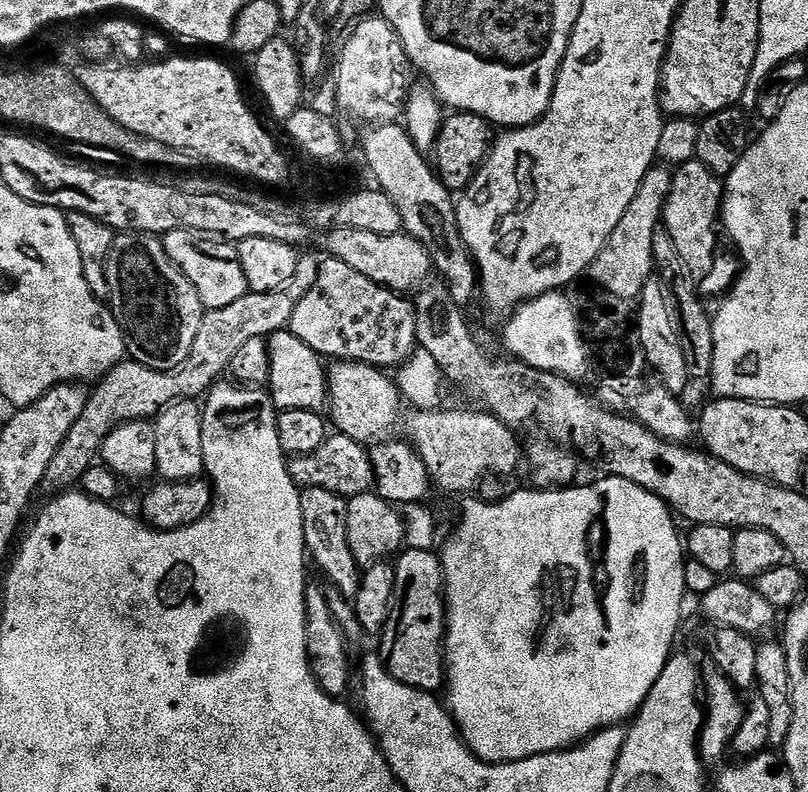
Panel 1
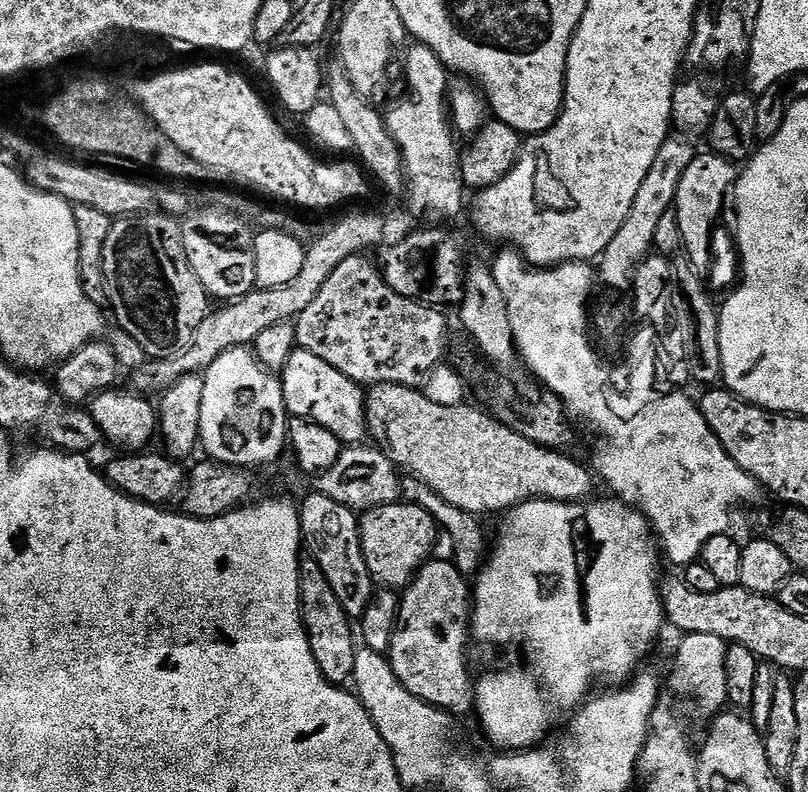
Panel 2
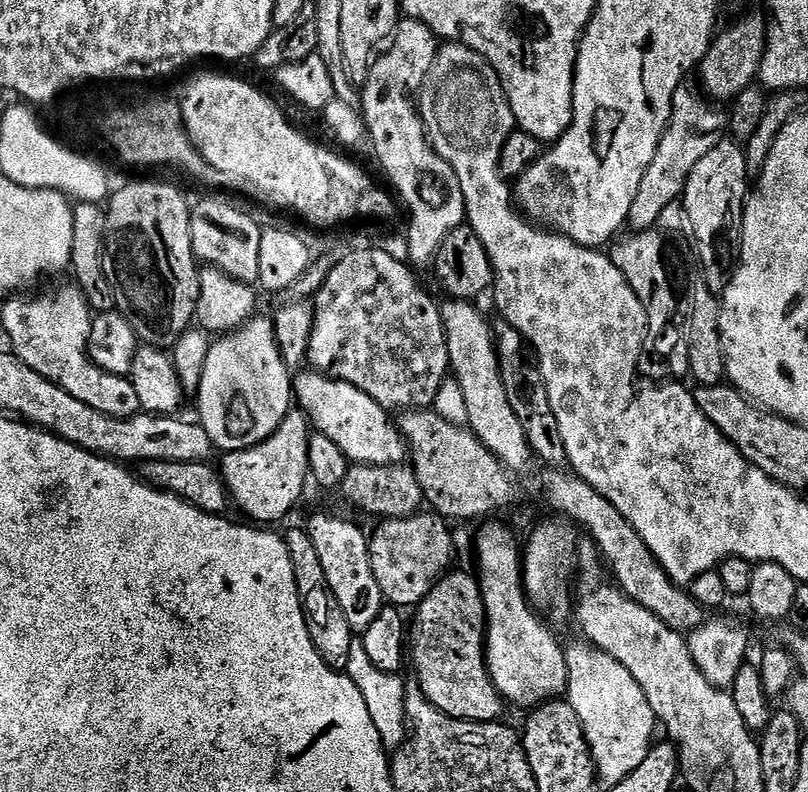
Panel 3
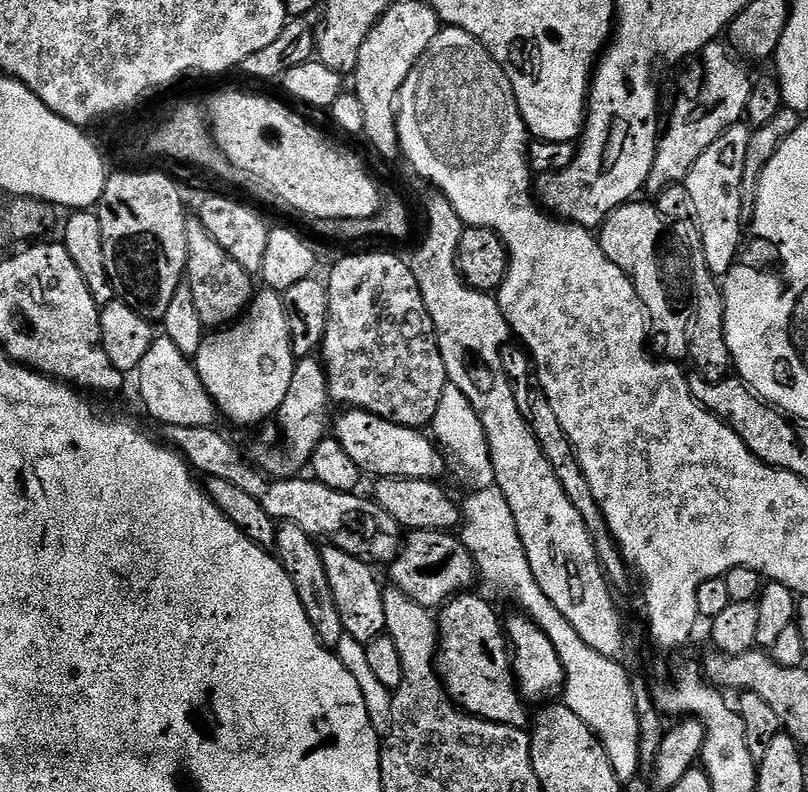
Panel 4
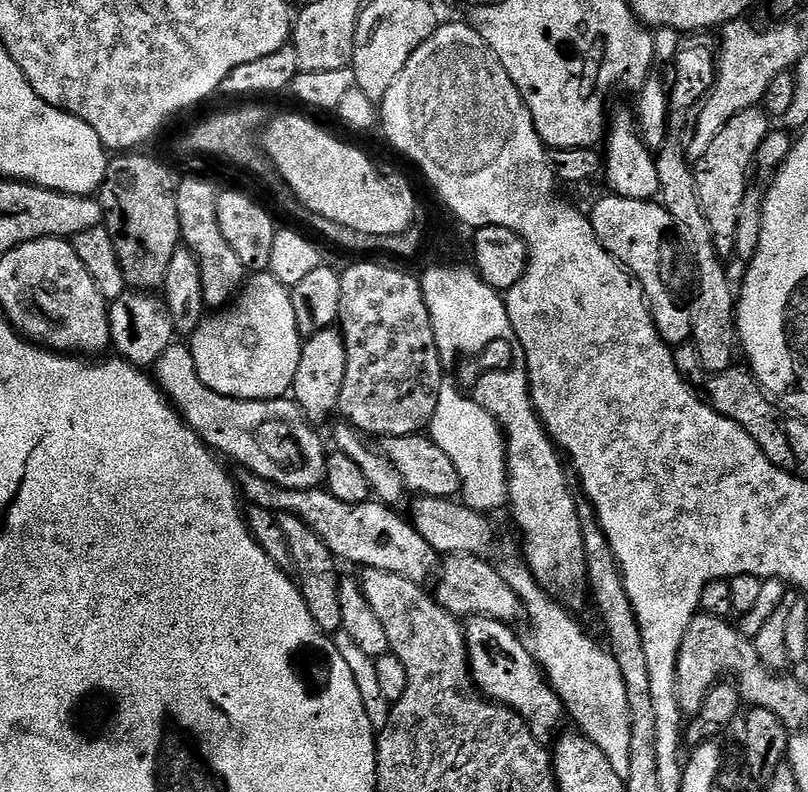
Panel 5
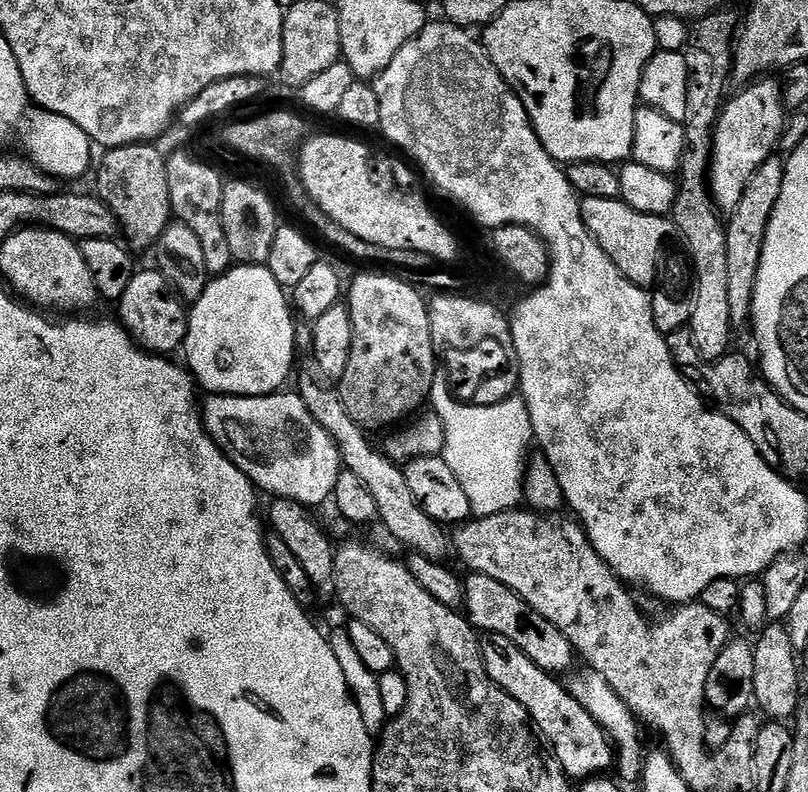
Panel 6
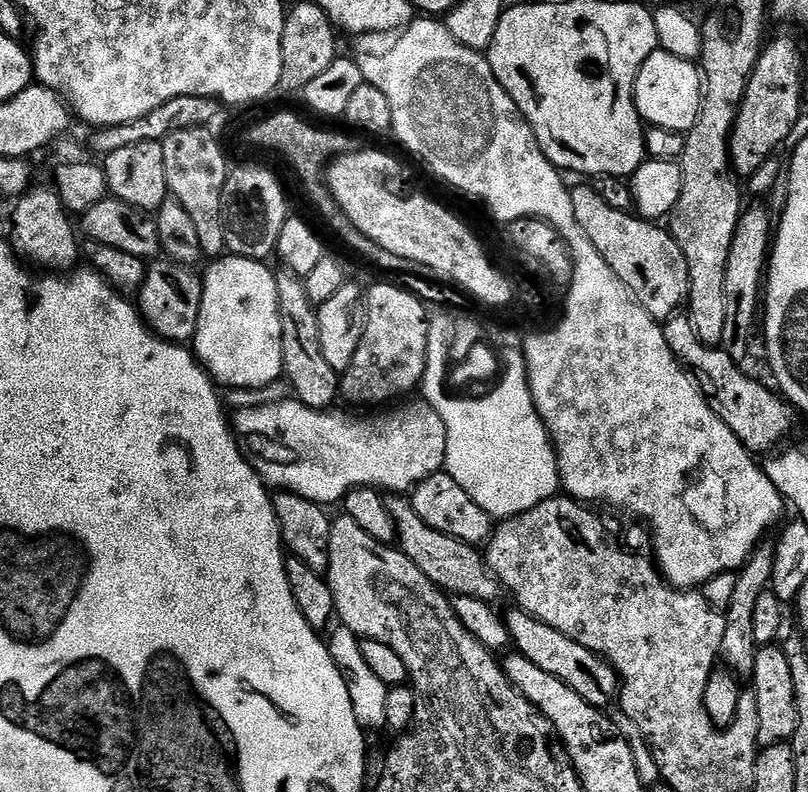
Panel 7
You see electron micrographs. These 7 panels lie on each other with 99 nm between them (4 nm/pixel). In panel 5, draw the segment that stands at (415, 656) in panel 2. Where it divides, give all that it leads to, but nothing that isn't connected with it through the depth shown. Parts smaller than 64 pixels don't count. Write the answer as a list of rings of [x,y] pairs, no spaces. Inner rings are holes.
[[[474,616],[467,621],[464,640],[468,644],[472,683],[489,700],[504,704],[518,713],[528,723],[536,740],[548,742],[557,735],[556,727],[560,719],[565,719],[564,704],[536,663],[527,643],[521,637],[520,640],[516,637],[516,630],[513,625],[503,624],[501,620],[489,616]]]

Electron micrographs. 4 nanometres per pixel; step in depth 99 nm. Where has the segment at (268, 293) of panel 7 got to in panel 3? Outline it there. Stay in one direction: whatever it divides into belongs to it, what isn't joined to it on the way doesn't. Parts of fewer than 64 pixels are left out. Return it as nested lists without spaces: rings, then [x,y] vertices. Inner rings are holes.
[[[262,316],[253,317],[241,329],[236,329],[235,332],[227,333],[219,337],[214,343],[210,351],[207,352],[205,369],[202,372],[202,382],[199,384],[199,390],[196,393],[198,399],[198,416],[199,423],[202,424],[209,434],[212,445],[215,449],[225,452],[233,452],[234,450],[248,449],[250,446],[258,445],[266,440],[281,425],[286,418],[286,414],[293,407],[294,404],[294,380],[291,369],[285,365],[285,360],[278,350],[277,338],[274,334],[272,321],[269,317],[262,318]]]

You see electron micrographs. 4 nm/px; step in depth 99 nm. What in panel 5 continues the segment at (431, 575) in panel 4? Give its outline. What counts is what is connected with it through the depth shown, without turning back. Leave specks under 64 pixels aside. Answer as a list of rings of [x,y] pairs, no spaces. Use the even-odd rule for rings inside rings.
[[[454,554],[453,556],[445,556],[439,561],[438,564],[438,575],[435,577],[434,585],[436,584],[436,592],[434,591],[434,599],[437,604],[440,604],[451,614],[457,618],[471,618],[474,616],[489,616],[495,620],[501,620],[503,624],[515,625],[517,623],[516,619],[521,619],[524,616],[524,603],[518,598],[518,594],[514,594],[514,590],[510,590],[510,586],[506,582],[506,578],[502,578],[499,567],[494,563],[491,564],[491,559],[485,558],[483,556],[467,556],[466,554]]]

